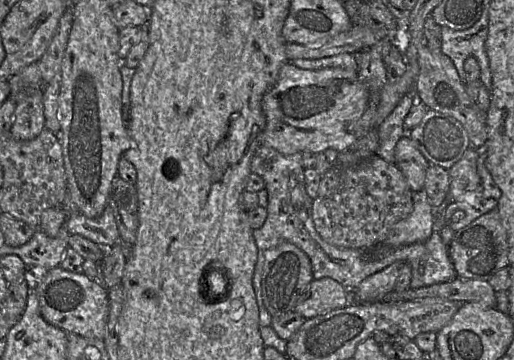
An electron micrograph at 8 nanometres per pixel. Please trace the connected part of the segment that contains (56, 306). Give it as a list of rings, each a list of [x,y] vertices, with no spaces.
[[[57,266],[46,273],[38,273],[35,290],[46,321],[66,332],[104,340],[110,302],[108,289],[101,283],[86,274],[77,274]]]

